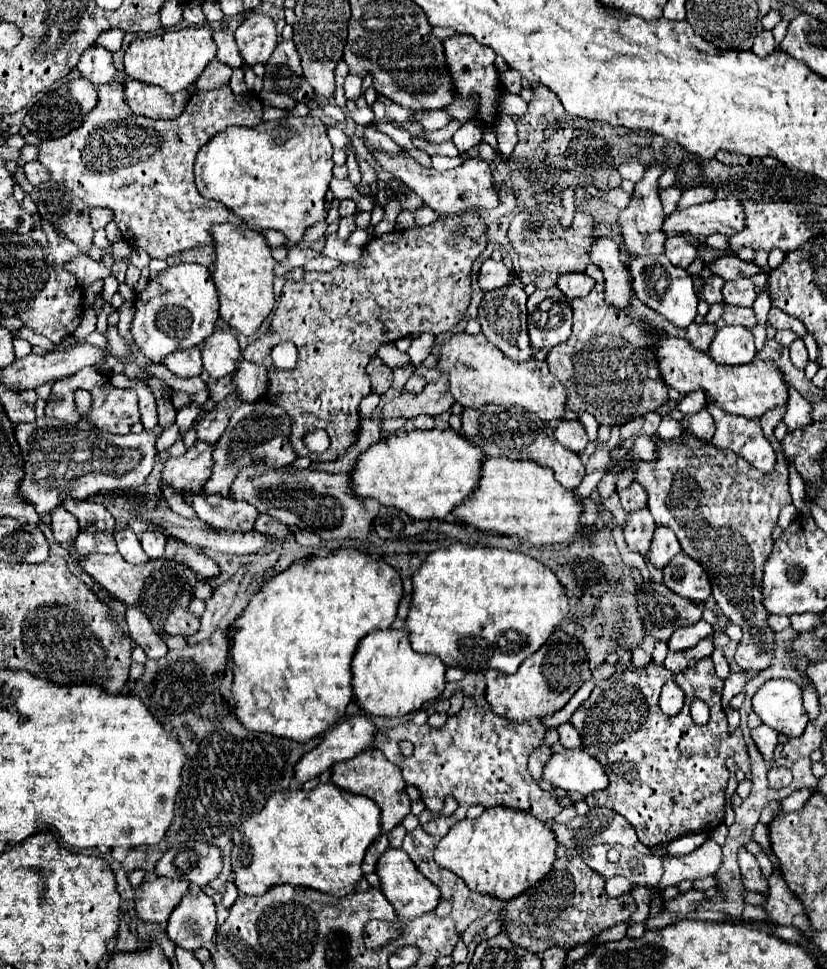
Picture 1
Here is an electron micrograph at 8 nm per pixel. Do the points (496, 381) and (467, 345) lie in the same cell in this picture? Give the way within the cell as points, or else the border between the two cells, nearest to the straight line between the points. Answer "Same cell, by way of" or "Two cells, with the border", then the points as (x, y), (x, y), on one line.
Same cell, by way of (480, 359)

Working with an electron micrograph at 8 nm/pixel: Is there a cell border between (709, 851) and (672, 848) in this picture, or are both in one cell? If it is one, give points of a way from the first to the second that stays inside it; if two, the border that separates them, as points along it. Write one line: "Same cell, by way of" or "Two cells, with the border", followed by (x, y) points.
Two cells, with the border (667, 853), (671, 855), (690, 854), (690, 852), (693, 852), (694, 850), (696, 850), (697, 847), (700, 847), (709, 837)

